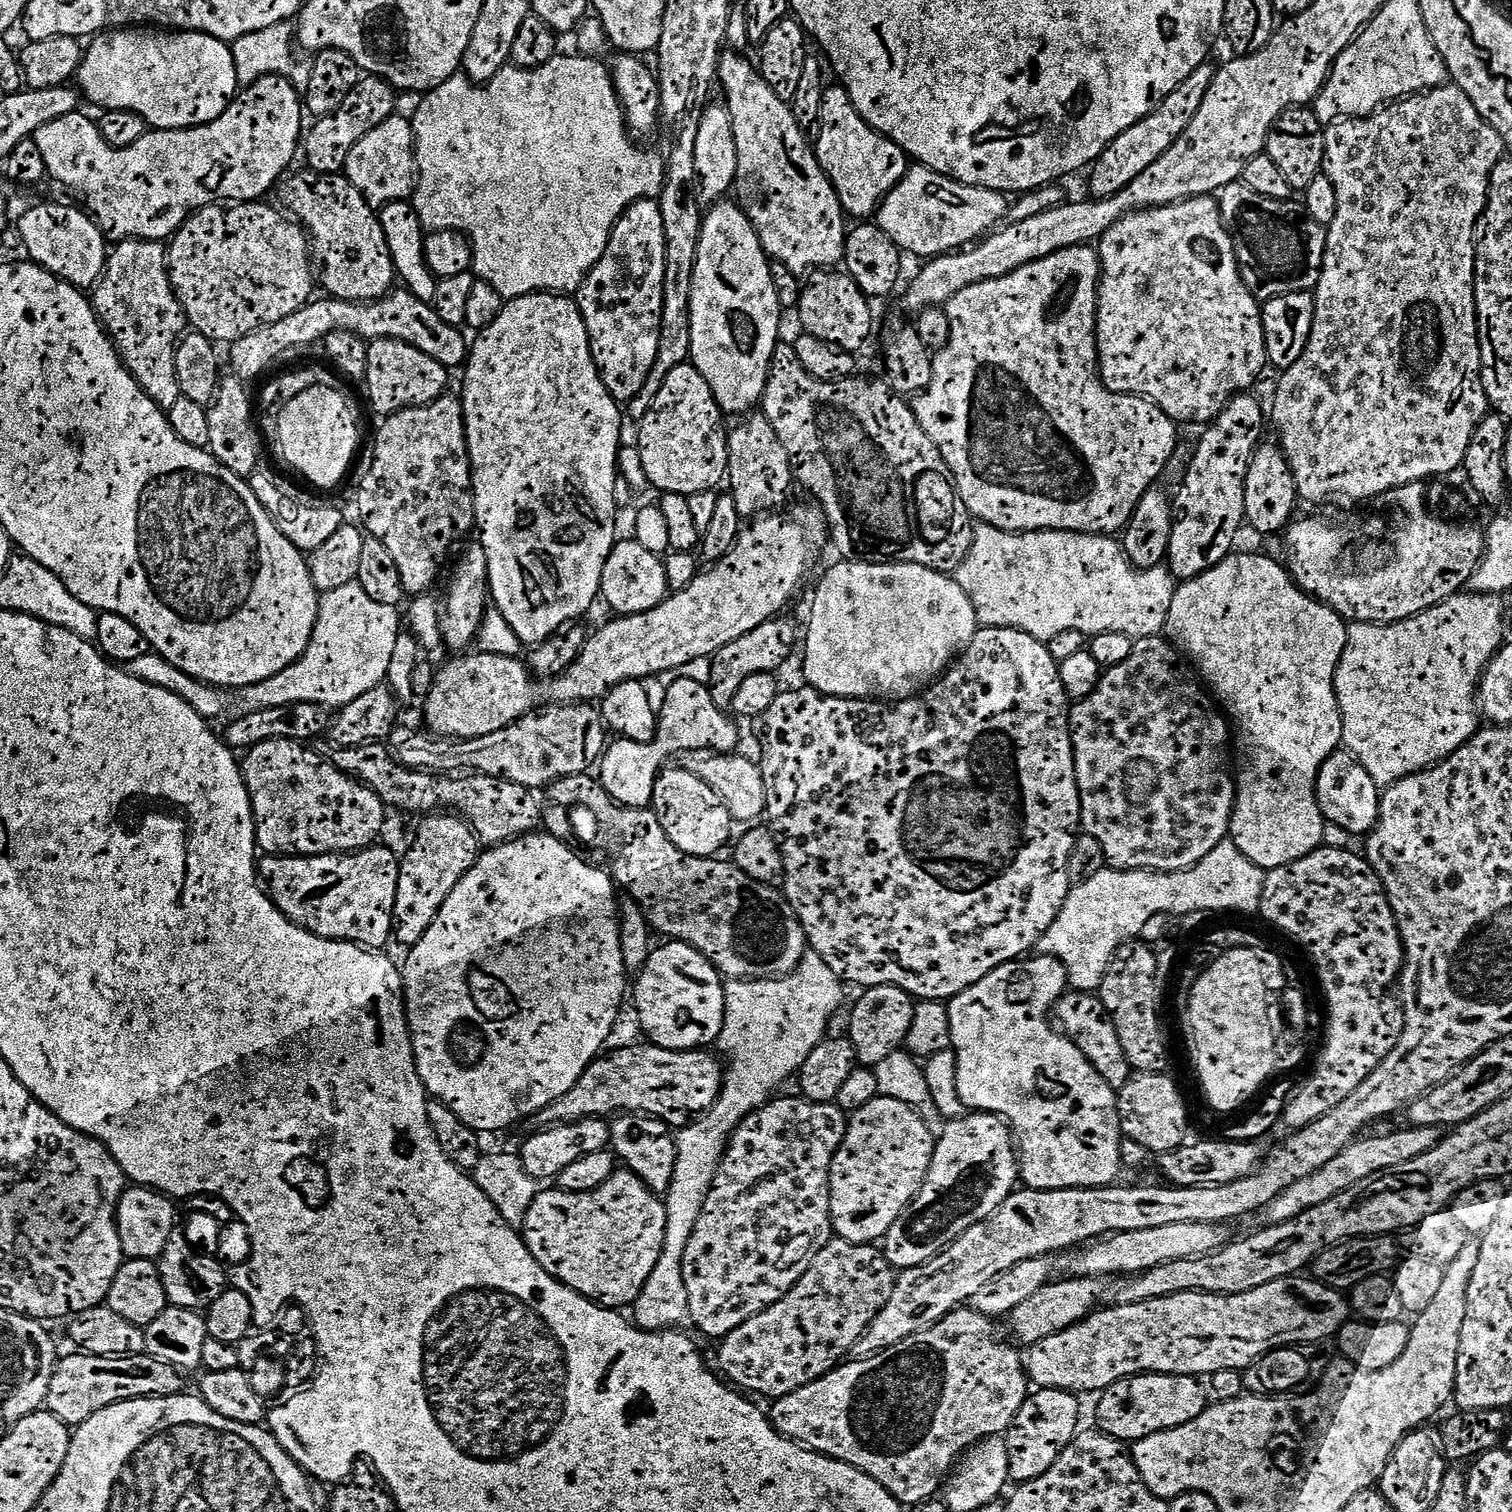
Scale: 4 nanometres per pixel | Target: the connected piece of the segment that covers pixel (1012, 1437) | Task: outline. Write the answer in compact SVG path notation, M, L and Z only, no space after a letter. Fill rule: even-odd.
M1036 1388L1018 1410L1014 1422L1008 1427L1008 1475L1013 1481L1033 1480L1050 1466L1062 1454L1062 1450L1076 1437L1080 1424L1080 1404L1071 1392L1057 1388ZM1080 1424L1080 1425L1079 1425Z

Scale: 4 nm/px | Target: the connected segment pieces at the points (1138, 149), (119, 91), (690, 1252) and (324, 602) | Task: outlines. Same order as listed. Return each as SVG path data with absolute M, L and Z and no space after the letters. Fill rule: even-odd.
M1212 62L1198 66L1198 70L1194 70L1194 74L1190 74L1190 78L1186 78L1186 82L1182 82L1178 90L1170 93L1149 116L1130 126L1130 130L1118 134L1118 138L1114 138L1114 142L1110 142L1106 150L1102 150L1102 154L1087 173L1088 188L1092 191L1089 193L1095 199L1110 198L1126 190L1126 186L1130 186L1130 182L1134 182L1134 178L1138 178L1142 170L1154 166L1154 162L1158 162L1158 158L1162 158L1162 154L1166 154L1166 150L1174 146L1186 126L1190 126L1194 114L1198 114L1198 106L1202 106L1202 98L1206 98L1206 90L1210 90L1210 82L1214 82L1216 70L1217 65Z
M129 26L119 30L108 30L103 34L97 35L91 41L92 44L87 45L86 51L83 53L80 61L80 70L78 73L79 91L82 93L83 99L88 100L92 104L97 104L100 110L114 111L132 111L136 115L143 118L144 123L156 130L167 130L169 128L197 128L200 124L213 124L217 118L223 114L228 105L236 99L238 95L238 85L236 83L236 67L234 66L234 58L232 57L232 49L225 41L208 36L205 32L181 32L179 30L157 30L152 26Z
M799 1095L773 1098L768 1103L763 1104L756 1111L748 1115L741 1124L735 1125L732 1140L727 1141L723 1151L723 1159L720 1161L716 1175L712 1179L712 1186L709 1194L702 1206L698 1220L694 1222L693 1228L686 1242L686 1254L682 1254L682 1278L686 1282L686 1294L688 1295L688 1314L691 1323L696 1323L696 1328L704 1336L716 1336L722 1338L730 1334L742 1322L754 1318L762 1310L766 1310L774 1302L778 1302L781 1297L787 1294L806 1274L812 1259L826 1246L828 1241L833 1239L832 1211L830 1210L830 1166L834 1162L834 1154L840 1149L840 1144L844 1140L844 1135L848 1129L849 1117L841 1112L836 1103L813 1104Z
M353 582L320 596L318 618L304 653L286 670L249 688L225 690L209 686L155 654L134 658L126 670L134 678L150 682L150 686L162 686L162 690L178 694L178 698L194 706L194 710L209 722L216 722L227 712L229 717L235 718L263 708L284 710L289 704L298 702L314 702L329 710L339 710L366 694L366 690L374 690L387 681L394 642L398 642L400 635L401 613L390 606L382 606L382 602L374 602L358 582Z

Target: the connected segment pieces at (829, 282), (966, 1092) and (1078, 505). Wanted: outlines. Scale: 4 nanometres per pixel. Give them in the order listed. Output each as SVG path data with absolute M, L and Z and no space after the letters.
M820 270L800 293L800 324L807 335L822 338L847 352L859 353L859 348L872 332L872 308L869 297L854 283L851 276L840 270Z
M1032 954L1027 958L1011 960L1002 966L998 966L990 974L986 974L986 978L982 978L982 982L970 986L962 994L953 996L946 1004L948 1021L952 1031L951 1047L955 1049L957 1056L958 1094L961 1096L964 1107L980 1114L995 1114L1007 1121L1014 1133L1015 1143L1018 1145L1020 1179L1027 1187L1038 1190L1107 1188L1117 1183L1116 1175L1122 1172L1120 1160L1122 1133L1120 1131L1120 1115L1116 1109L1117 1089L1111 1088L1106 1083L1102 1074L1098 1074L1098 1070L1094 1070L1094 1066L1084 1057L1082 1050L1078 1050L1076 1043L1069 1040L1063 1031L1057 1030L1050 1019L1056 1004L1065 996L1069 988L1068 971L1058 957Z
M1095 247L1063 248L1041 260L1030 262L1002 278L966 286L946 305L950 320L947 346L935 353L932 381L926 392L914 400L917 422L936 443L942 458L950 466L958 500L969 517L1003 532L1089 532L1091 536L1120 534L1128 527L1136 504L1164 472L1176 452L1177 425L1157 404L1140 396L1112 392L1098 375L1096 350L1096 301L1100 290L1100 254Z

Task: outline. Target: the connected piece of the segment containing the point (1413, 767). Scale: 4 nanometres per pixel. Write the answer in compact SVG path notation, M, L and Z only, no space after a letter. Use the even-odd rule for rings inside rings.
M1464 590L1451 596L1449 600L1444 600L1438 606L1397 624L1357 624L1355 622L1348 624L1346 650L1342 650L1342 658L1336 671L1336 697L1342 714L1342 730L1344 731L1342 744L1356 757L1356 763L1364 767L1366 774L1374 778L1377 786L1387 786L1410 774L1421 772L1424 768L1431 768L1433 764L1438 764L1450 754L1457 752L1478 730L1476 712L1478 716L1480 682L1485 668L1493 663L1496 653L1500 651L1506 640L1503 602L1504 600L1499 596L1483 596L1471 590Z

